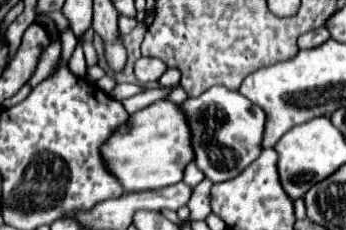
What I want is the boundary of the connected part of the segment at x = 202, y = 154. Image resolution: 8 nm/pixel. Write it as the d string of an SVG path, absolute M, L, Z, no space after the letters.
M211 87L199 97L187 99L179 107L185 113L191 129L195 165L211 181L219 183L237 177L249 163L253 163L259 157L265 113L239 91Z

